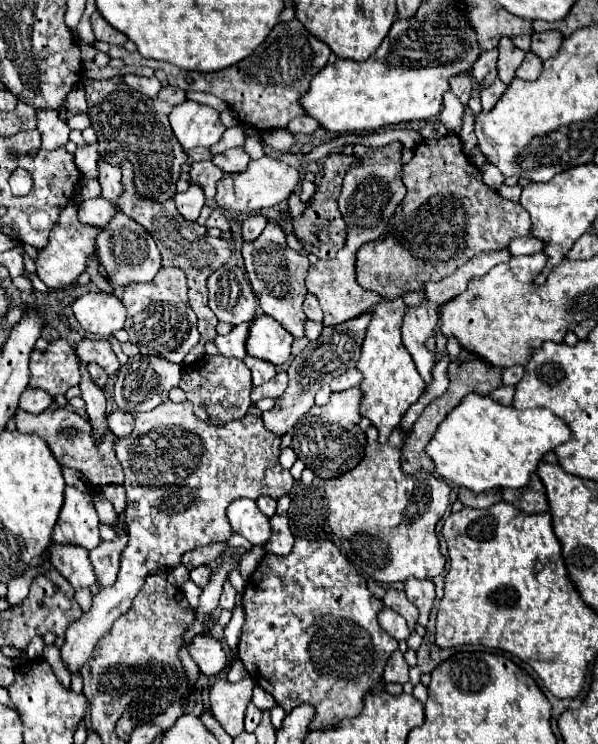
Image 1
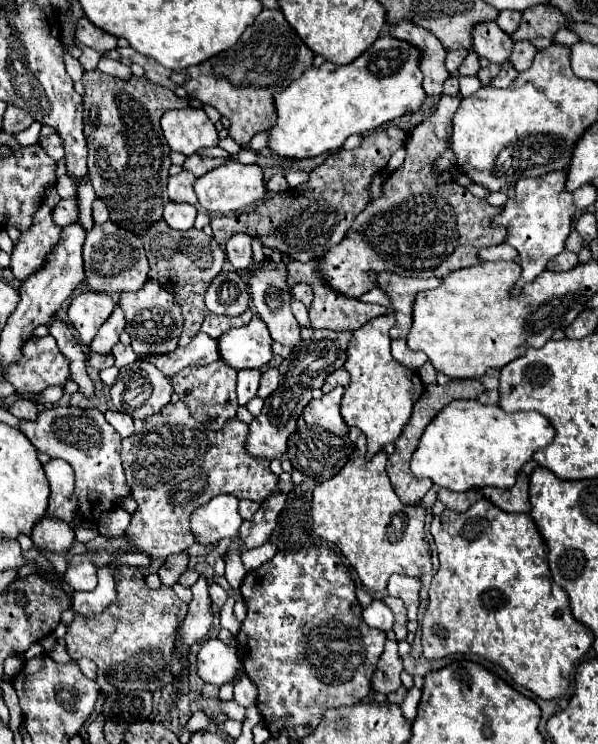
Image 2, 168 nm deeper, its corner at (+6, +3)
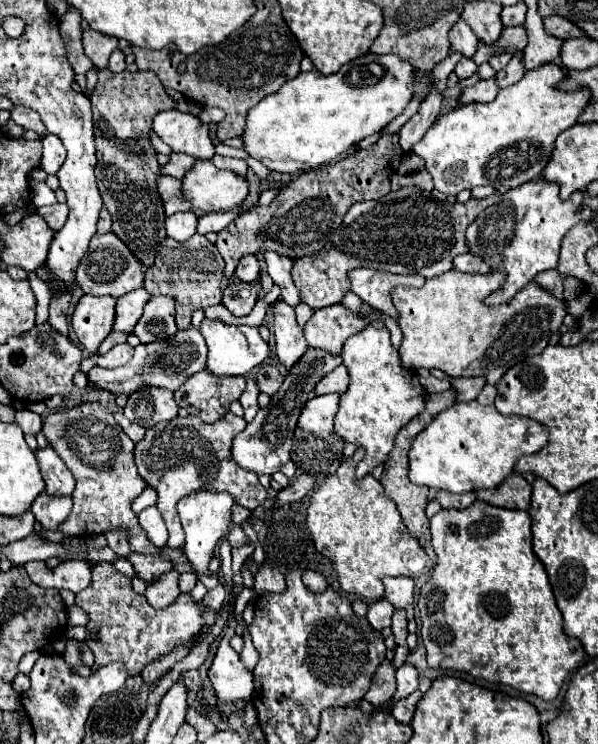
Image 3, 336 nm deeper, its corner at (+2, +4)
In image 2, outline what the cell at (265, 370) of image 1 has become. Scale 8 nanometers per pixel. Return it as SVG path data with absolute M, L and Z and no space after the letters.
M243 369L243 373L239 373L237 401L241 407L245 407L247 401L251 401L257 395L259 379L261 379L261 371L257 371L257 369Z

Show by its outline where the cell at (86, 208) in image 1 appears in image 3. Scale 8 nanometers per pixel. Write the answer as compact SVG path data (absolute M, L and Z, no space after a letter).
M65 204L43 206L43 208L39 208L37 212L43 216L43 220L45 220L55 232L63 228L63 224L65 224L65 220L67 220L67 214L69 214L69 210L67 210Z

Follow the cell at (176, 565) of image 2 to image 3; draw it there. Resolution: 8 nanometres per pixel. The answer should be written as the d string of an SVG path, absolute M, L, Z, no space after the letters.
M171 570L171 572L165 572L163 576L159 576L159 580L153 582L153 584L149 584L149 588L145 590L147 602L153 608L165 608L165 606L169 606L181 594L181 590L177 586L177 578L179 578L177 570Z

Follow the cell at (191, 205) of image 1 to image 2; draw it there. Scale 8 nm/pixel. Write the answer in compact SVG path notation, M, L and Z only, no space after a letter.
M165 205L165 213L163 213L163 221L167 225L171 225L171 229L175 231L187 231L193 227L195 223L195 207L193 205Z

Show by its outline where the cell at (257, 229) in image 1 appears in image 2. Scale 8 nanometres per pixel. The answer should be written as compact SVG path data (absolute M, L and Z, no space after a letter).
M235 235L231 237L231 241L225 245L227 251L227 259L231 261L235 271L249 271L251 261L253 261L253 253L251 253L251 237L247 235Z

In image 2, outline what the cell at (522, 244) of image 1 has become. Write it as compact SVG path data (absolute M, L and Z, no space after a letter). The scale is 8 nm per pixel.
M501 243L501 245L495 245L495 247L483 247L483 249L479 249L477 257L483 263L487 263L487 261L515 261L517 253L509 245Z

